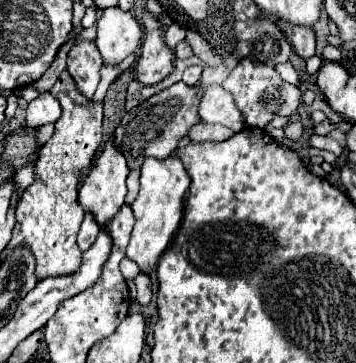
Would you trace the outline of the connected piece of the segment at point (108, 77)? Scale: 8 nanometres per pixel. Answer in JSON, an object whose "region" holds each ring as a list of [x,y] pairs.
{"region":[[[132,54],[128,56],[124,61],[116,66],[102,66],[100,70],[101,79],[97,86],[96,92],[93,96],[95,101],[103,101],[107,89],[110,85],[125,71],[131,69],[131,67],[137,62],[138,56]]]}

